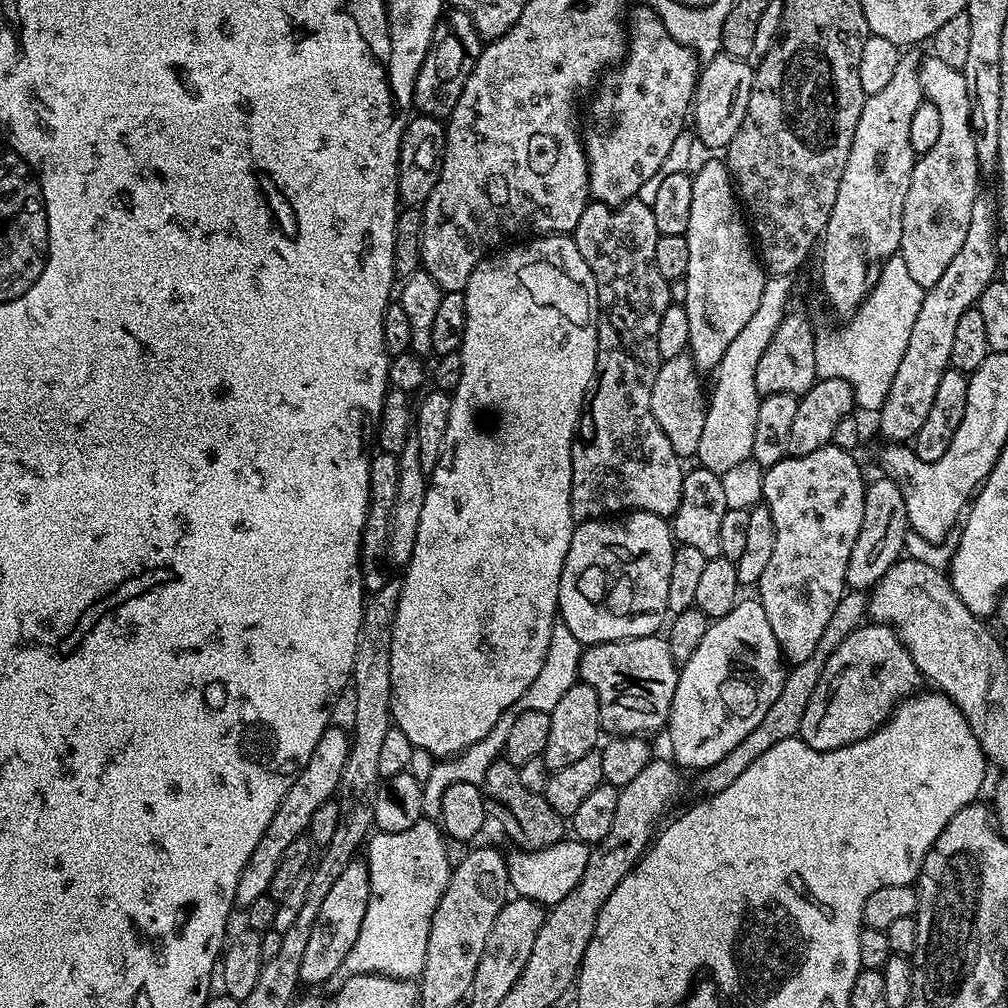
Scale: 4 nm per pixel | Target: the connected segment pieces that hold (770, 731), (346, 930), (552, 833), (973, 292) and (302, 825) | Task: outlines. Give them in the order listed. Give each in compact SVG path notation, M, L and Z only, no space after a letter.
M845 591L838 606L834 606L834 614L830 614L830 622L826 622L826 630L822 630L822 638L818 638L818 646L814 649L814 654L810 654L810 658L806 658L806 662L791 665L787 669L782 682L782 690L778 690L778 698L770 706L770 710L766 710L766 714L762 714L762 722L758 722L758 726L754 726L754 730L750 730L750 734L746 734L746 738L742 738L742 742L738 742L738 746L734 746L734 750L730 750L730 754L726 754L726 758L722 758L722 762L714 762L714 766L703 769L697 775L700 777L697 778L696 784L704 791L704 794L713 796L726 790L726 786L731 786L749 768L750 762L762 758L762 754L766 754L766 750L770 750L770 746L778 746L778 742L786 742L799 737L802 714L806 714L810 694L814 694L814 686L818 686L818 678L822 674L830 654L834 654L838 642L845 640L854 629L860 627L865 621L867 610L868 596L863 591Z
M357 858L342 870L342 874L330 886L330 891L326 893L326 898L318 910L318 918L314 918L314 930L310 930L310 942L306 946L306 955L302 957L302 970L300 971L301 981L306 985L320 984L323 980L328 980L332 975L340 972L342 962L346 954L358 942L358 930L362 930L362 918L366 918L366 902L370 898L370 874L368 873L367 863L363 859Z
M499 758L489 766L485 772L482 783L485 797L501 812L504 817L500 824L504 832L513 840L517 849L528 849L530 851L542 850L544 847L553 846L566 836L565 817L558 815L544 800L539 792L526 790L522 786L520 769L509 760Z
M978 194L970 210L970 226L966 230L966 238L962 241L962 250L954 254L950 266L946 266L942 273L942 278L938 278L938 282L934 282L934 286L925 291L918 318L910 330L910 346L906 346L906 354L902 354L898 374L894 374L894 382L890 384L890 394L886 394L886 402L878 413L880 432L885 436L885 441L911 441L916 432L922 430L922 422L926 422L927 416L930 415L930 406L934 402L938 382L942 382L942 374L950 370L950 349L954 346L958 318L962 318L966 310L977 307L982 290L997 279L997 216L998 208L993 197L991 200L984 194Z
M329 726L322 734L322 738L318 738L318 746L314 746L310 762L306 762L306 766L294 778L290 790L286 790L286 798L282 798L278 810L274 810L274 818L270 818L266 834L258 838L258 846L254 846L254 854L250 854L250 862L246 862L238 878L235 902L237 909L246 910L259 896L268 894L270 878L274 878L274 870L278 870L278 862L282 862L286 846L290 846L294 838L305 835L310 826L310 818L314 818L314 810L318 810L318 806L322 806L337 795L349 747L349 733L336 726Z

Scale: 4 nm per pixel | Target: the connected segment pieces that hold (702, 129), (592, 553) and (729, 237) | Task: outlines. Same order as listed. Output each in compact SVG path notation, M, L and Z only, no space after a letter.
M717 54L699 69L696 78L696 94L692 97L690 120L694 125L694 136L708 148L727 149L728 144L738 134L742 118L746 118L746 106L750 106L750 90L754 86L756 73L747 59Z
M633 512L621 515L619 518L608 518L612 520L596 520L588 518L583 522L577 523L572 529L570 538L570 550L566 550L566 562L562 566L562 578L558 586L558 609L559 619L566 626L570 626L570 634L578 638L582 646L590 644L601 644L602 642L614 642L615 640L628 640L631 636L654 636L661 631L660 623L665 623L669 615L668 603L666 602L666 589L670 587L670 566L674 566L674 554L677 545L674 543L671 523L665 517L649 512Z
M723 159L706 161L694 172L692 185L690 226L684 231L686 246L690 246L690 262L682 281L682 303L690 325L688 352L696 371L712 374L730 342L734 342L746 322L750 322L754 310L758 310L766 269L754 247L754 236L746 223L727 163Z

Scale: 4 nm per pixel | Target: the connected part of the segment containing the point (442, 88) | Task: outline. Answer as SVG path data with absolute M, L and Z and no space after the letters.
M457 8L443 13L442 22L436 25L432 45L414 82L412 103L419 115L437 118L447 118L452 115L454 106L458 106L458 98L462 98L466 78L472 73L476 59L480 57L481 47L482 37L477 32L470 14Z

